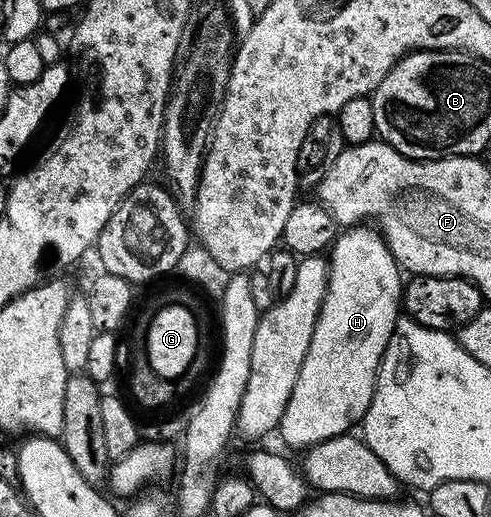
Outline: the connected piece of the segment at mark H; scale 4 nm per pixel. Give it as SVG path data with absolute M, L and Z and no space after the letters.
M367 224L352 226L344 229L331 243L327 264L327 291L319 309L317 324L313 328L309 352L305 352L297 384L293 384L289 404L285 404L285 412L277 427L277 434L283 437L285 445L300 448L315 446L338 434L348 433L354 422L355 425L362 423L373 400L375 381L379 375L379 365L385 356L385 348L401 317L404 285L401 267L378 229Z

